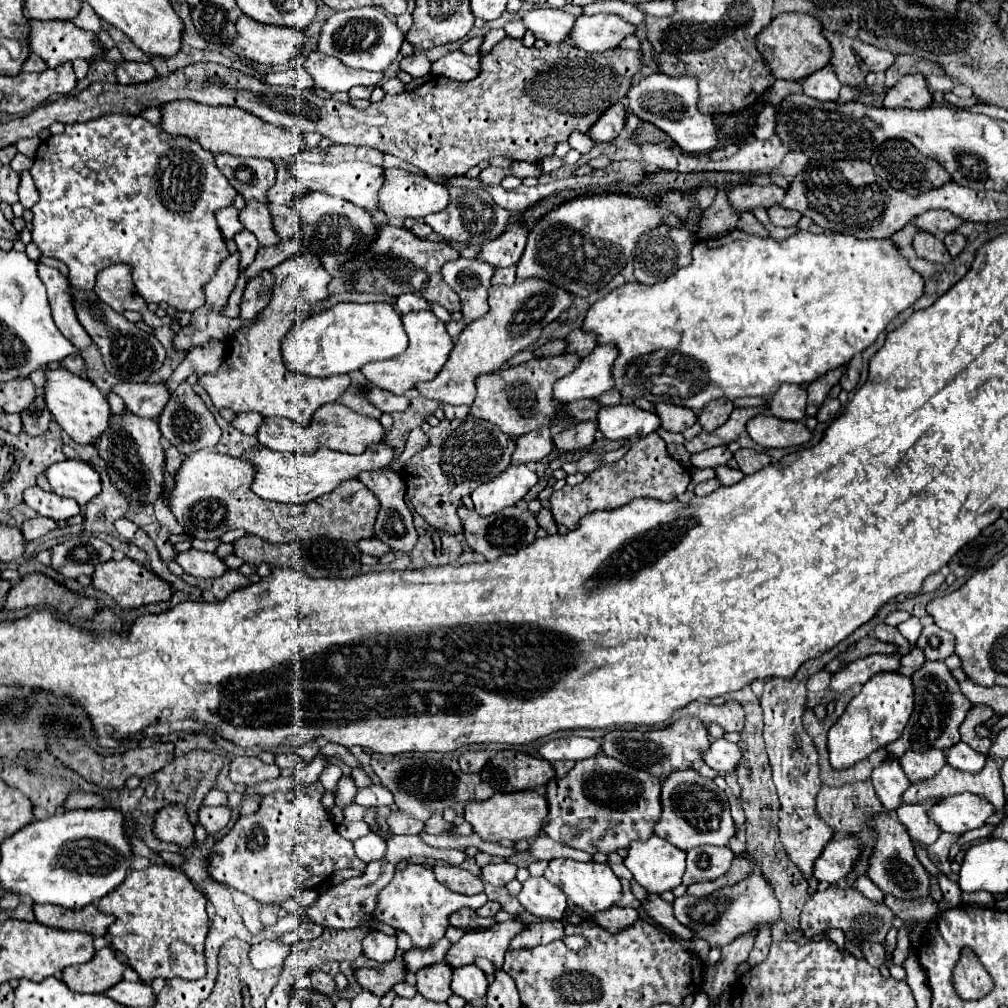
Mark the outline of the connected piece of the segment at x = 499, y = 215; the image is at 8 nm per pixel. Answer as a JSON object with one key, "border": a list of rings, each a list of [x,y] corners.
{"border":[[[448,186],[448,194],[450,194],[450,202],[446,206],[444,212],[436,212],[436,214],[428,214],[424,220],[426,224],[440,236],[444,236],[446,242],[454,244],[472,244],[472,246],[480,246],[496,236],[500,236],[510,220],[510,212],[496,206],[494,200],[490,198],[490,194],[482,188],[458,188],[458,186]]]}

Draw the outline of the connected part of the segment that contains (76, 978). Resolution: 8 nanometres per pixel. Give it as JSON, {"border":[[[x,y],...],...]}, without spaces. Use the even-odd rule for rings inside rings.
{"border":[[[102,948],[94,952],[94,958],[80,966],[68,966],[60,972],[62,982],[72,992],[100,994],[112,984],[118,984],[124,972],[124,964],[116,958],[112,948]]]}

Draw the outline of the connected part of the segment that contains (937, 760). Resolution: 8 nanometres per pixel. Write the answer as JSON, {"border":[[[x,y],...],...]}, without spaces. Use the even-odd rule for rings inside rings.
{"border":[[[928,750],[928,752],[906,752],[904,758],[900,758],[900,766],[910,782],[922,782],[940,772],[940,768],[946,764],[946,756],[942,750]]]}

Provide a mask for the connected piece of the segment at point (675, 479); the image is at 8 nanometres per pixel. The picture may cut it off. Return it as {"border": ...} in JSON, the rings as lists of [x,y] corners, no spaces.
{"border":[[[652,432],[634,442],[634,446],[618,462],[590,472],[582,484],[574,488],[568,488],[566,484],[562,490],[552,492],[552,514],[558,524],[566,526],[568,530],[574,530],[578,528],[580,518],[584,518],[586,514],[596,510],[620,508],[632,502],[634,498],[656,498],[662,502],[676,500],[678,494],[686,492],[690,480],[690,470],[670,458],[670,454],[666,452],[666,442],[656,432]]]}

